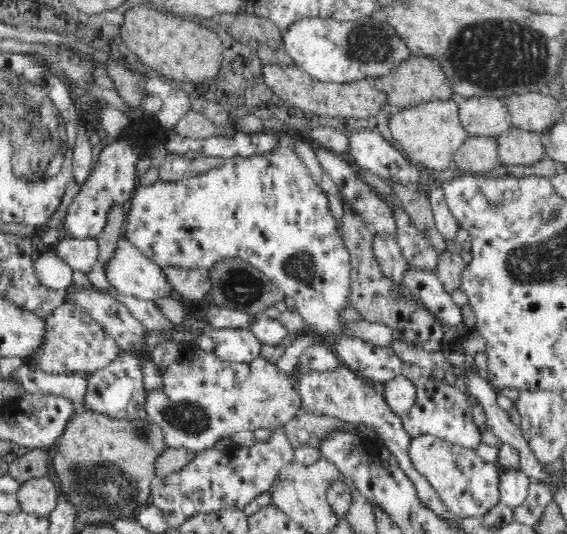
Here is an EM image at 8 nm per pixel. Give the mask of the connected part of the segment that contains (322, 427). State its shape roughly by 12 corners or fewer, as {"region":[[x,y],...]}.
{"region":[[302,412],[285,425],[294,449],[317,441],[332,427],[352,424]]}

